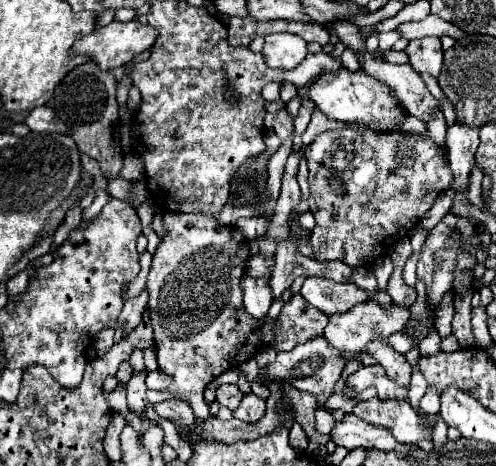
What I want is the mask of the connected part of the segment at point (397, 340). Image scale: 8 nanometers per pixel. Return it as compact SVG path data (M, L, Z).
M398 332L398 334L392 334L392 336L388 338L388 344L390 344L396 352L406 354L406 352L410 352L412 348L418 346L418 340L414 340L414 336L406 336L404 332Z

